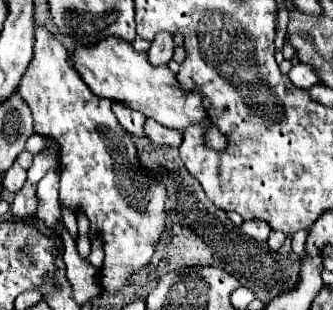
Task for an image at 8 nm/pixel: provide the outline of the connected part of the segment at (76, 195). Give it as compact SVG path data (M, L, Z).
M36 26L36 42L34 42L34 58L22 76L20 94L32 110L34 116L34 130L52 138L58 144L58 160L60 160L60 208L68 208L72 214L86 214L90 222L90 240L96 236L102 238L104 250L104 264L98 276L104 294L114 294L122 290L134 274L142 268L150 266L152 256L156 252L156 244L164 234L166 226L166 186L154 184L154 188L142 188L136 180L142 172L142 164L138 160L138 148L130 142L128 132L118 124L116 116L112 114L112 102L106 98L98 98L90 92L90 88L78 78L76 70L70 64L68 50L60 44L60 40L46 30L44 26Z

